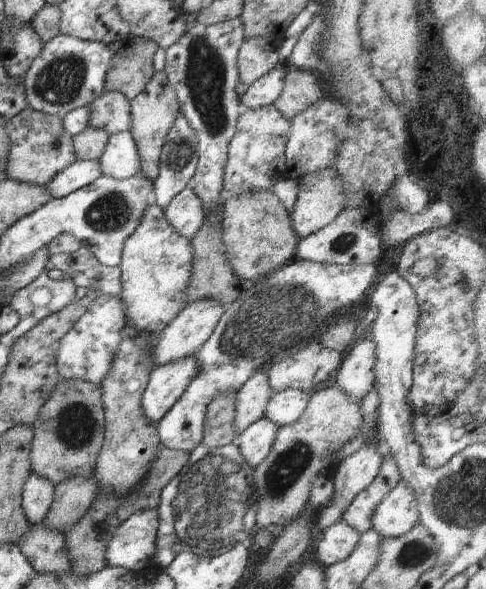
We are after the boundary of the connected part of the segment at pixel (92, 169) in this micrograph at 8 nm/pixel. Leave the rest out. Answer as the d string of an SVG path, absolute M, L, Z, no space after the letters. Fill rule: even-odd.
M75 160L69 167L59 171L55 179L44 185L45 191L53 198L63 198L103 176L99 161Z

